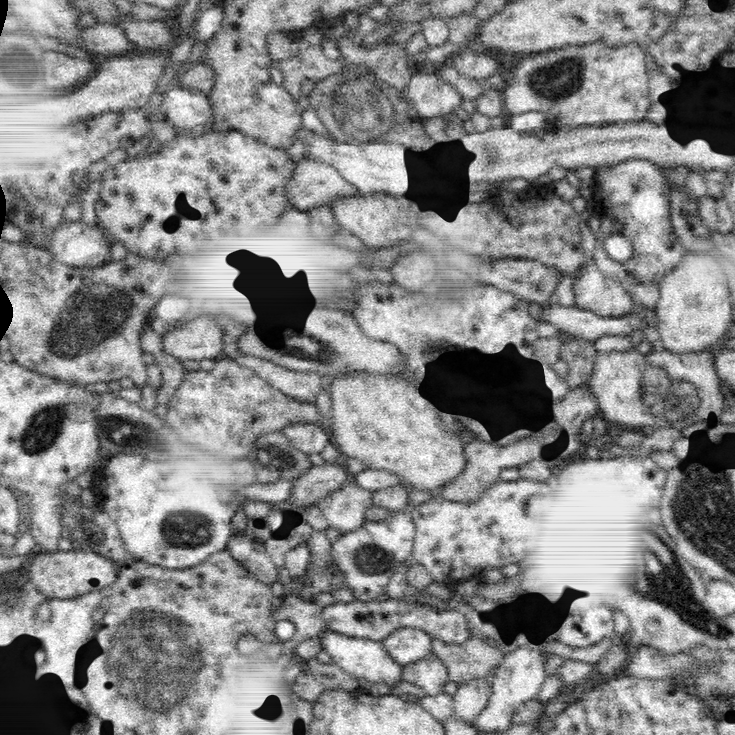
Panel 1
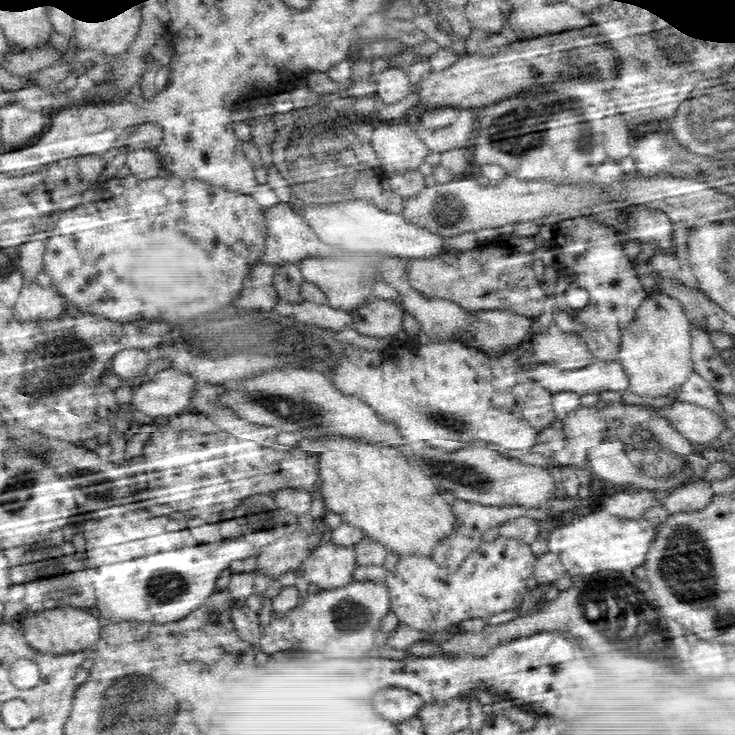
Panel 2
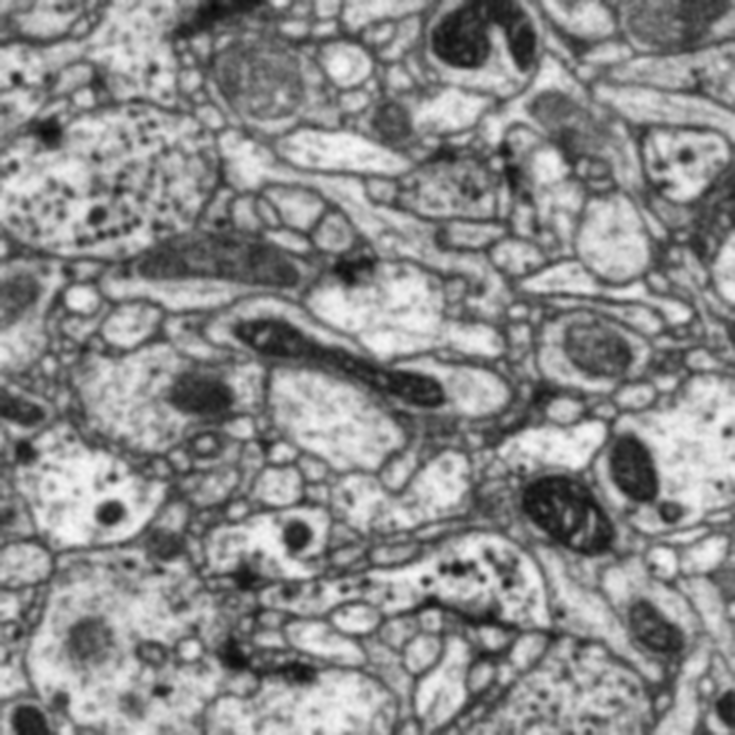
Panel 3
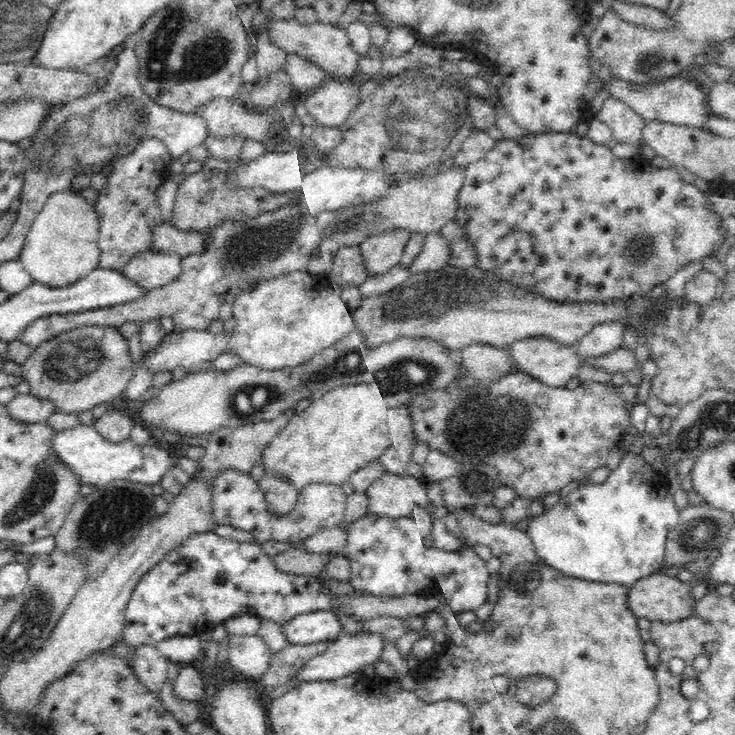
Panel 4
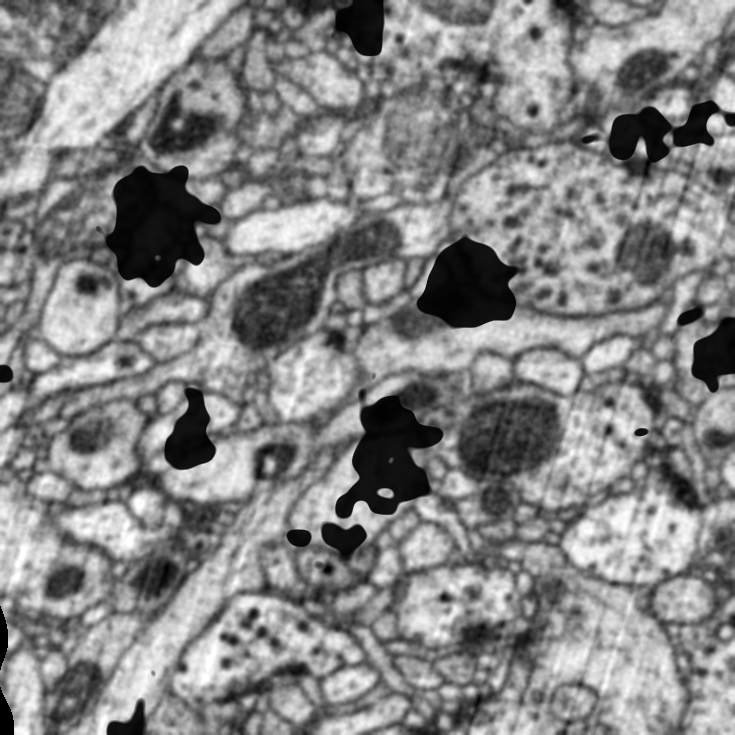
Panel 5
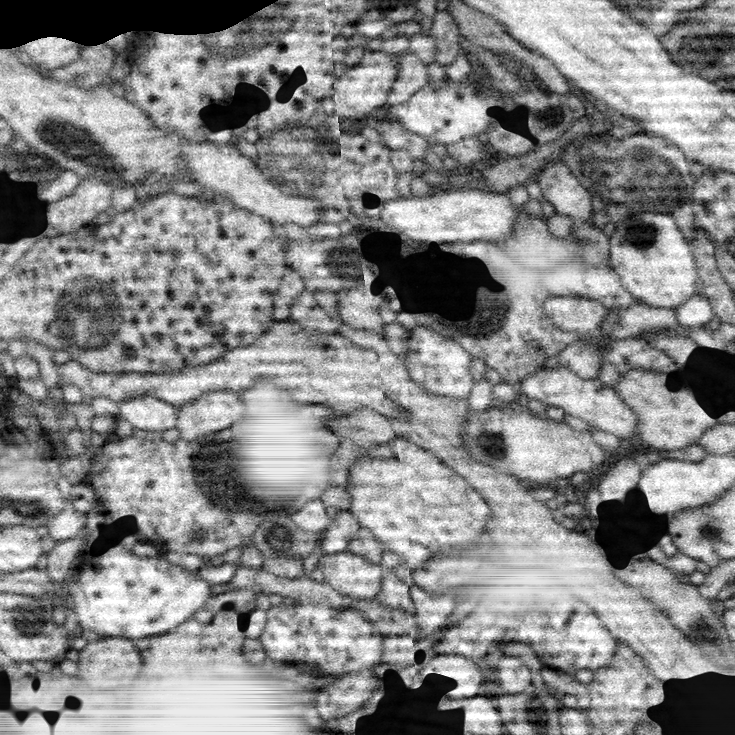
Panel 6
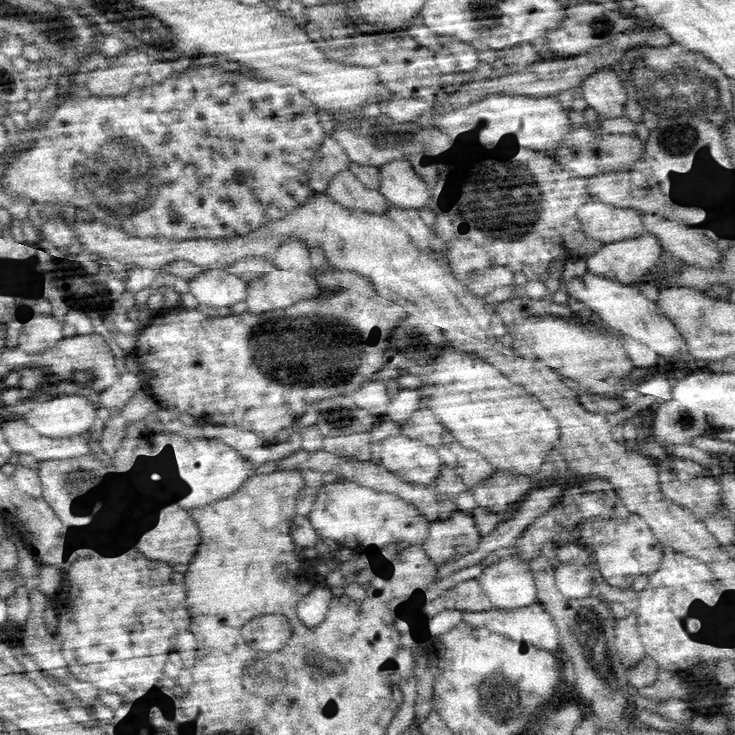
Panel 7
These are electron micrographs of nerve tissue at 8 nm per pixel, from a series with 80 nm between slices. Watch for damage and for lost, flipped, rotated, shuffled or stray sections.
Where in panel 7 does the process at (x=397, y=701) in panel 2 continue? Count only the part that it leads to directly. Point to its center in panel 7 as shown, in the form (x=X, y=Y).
(x=510, y=584)

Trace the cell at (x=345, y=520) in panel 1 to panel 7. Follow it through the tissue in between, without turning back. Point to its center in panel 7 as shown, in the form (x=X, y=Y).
(x=418, y=463)

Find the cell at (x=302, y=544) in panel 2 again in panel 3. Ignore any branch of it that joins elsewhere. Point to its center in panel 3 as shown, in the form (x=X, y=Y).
(x=102, y=604)

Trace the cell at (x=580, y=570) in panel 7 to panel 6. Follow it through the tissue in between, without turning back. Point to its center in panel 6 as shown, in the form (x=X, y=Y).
(x=513, y=676)

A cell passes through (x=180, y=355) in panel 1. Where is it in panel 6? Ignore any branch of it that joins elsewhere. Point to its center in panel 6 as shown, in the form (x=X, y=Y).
(x=214, y=412)

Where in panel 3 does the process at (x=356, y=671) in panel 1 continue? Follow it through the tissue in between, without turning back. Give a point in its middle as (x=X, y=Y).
(x=317, y=638)

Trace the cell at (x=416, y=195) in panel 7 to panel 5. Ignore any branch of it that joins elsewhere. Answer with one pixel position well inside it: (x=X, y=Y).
(x=380, y=282)

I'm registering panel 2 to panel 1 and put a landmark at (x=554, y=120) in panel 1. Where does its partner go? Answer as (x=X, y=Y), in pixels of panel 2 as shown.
(x=511, y=174)

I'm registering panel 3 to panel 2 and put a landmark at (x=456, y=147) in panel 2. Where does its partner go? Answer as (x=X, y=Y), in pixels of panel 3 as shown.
(x=395, y=60)

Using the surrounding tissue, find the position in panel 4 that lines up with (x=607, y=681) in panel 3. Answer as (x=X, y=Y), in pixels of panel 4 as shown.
(x=71, y=691)

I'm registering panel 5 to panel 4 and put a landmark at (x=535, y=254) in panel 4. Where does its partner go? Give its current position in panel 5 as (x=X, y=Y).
(x=542, y=267)

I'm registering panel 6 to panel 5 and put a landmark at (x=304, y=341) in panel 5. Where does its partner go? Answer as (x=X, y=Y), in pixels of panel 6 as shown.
(x=436, y=331)

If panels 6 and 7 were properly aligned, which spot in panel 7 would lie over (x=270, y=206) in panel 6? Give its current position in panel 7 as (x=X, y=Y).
(x=307, y=79)

